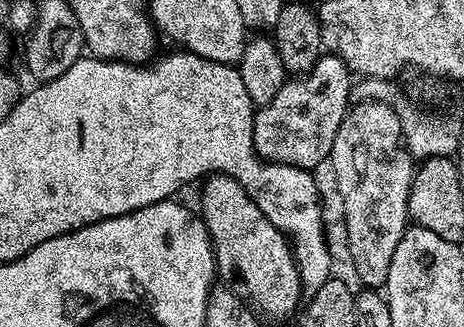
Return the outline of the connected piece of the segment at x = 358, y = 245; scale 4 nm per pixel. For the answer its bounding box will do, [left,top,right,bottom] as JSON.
[329,102,415,288]

